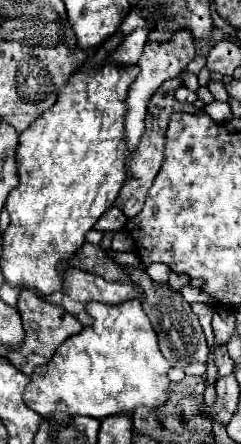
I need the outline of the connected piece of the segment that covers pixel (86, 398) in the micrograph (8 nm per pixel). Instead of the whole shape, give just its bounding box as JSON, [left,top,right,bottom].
[22,300,170,420]

